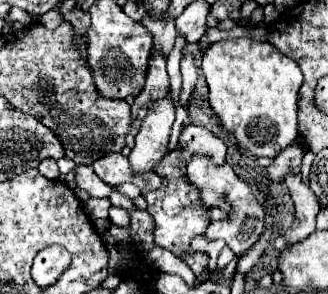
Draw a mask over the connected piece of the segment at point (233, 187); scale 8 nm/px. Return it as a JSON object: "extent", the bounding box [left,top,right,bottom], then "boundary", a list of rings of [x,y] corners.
{"extent":[188,156,266,258],"boundary":[[[194,156],[188,162],[188,178],[192,180],[192,184],[196,184],[196,188],[200,188],[202,192],[202,200],[212,206],[212,208],[220,208],[228,214],[228,218],[224,222],[211,223],[205,233],[208,240],[217,240],[222,238],[226,242],[226,246],[240,258],[244,256],[260,238],[260,234],[266,228],[266,212],[264,208],[258,204],[258,200],[254,198],[250,186],[246,182],[242,182],[234,170],[224,164],[220,168],[216,168],[212,164],[212,160],[208,160],[206,156]]]}

